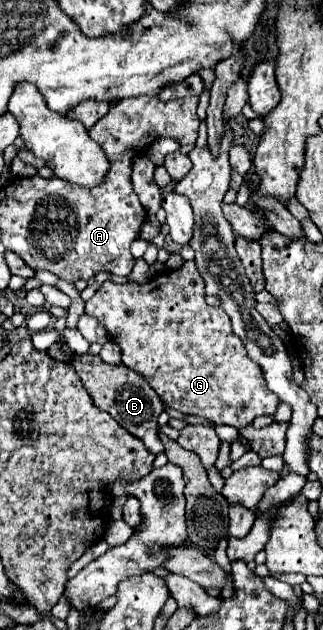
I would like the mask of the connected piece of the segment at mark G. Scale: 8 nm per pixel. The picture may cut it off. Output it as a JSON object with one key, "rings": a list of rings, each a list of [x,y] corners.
{"rings":[[[186,261],[176,271],[160,273],[144,285],[116,285],[106,281],[96,295],[86,301],[86,313],[106,327],[110,339],[122,349],[122,363],[146,377],[166,407],[204,417],[214,425],[232,425],[236,429],[250,425],[258,415],[276,413],[280,399],[268,389],[260,365],[248,357],[244,343],[232,333],[230,317],[222,307],[210,307],[204,301],[204,279],[194,261]]]}

